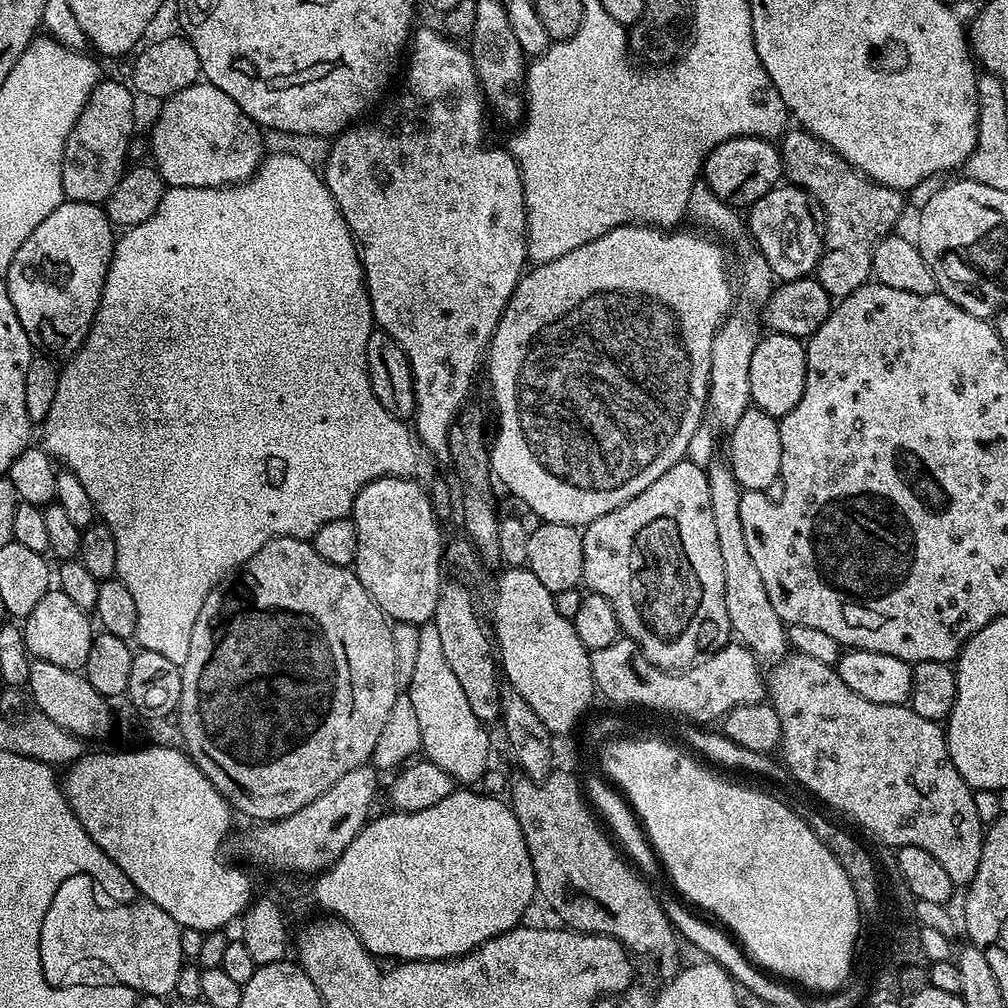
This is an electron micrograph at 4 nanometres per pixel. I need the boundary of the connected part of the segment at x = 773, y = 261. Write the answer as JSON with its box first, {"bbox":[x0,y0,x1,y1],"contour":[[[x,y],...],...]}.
{"bbox":[747,182,824,281],"contour":[[[791,182],[781,183],[769,190],[762,198],[758,198],[753,204],[747,205],[748,235],[756,243],[756,249],[766,258],[773,277],[777,281],[800,280],[803,276],[812,276],[817,264],[820,263],[820,257],[824,254],[824,237],[817,217],[816,220],[812,217],[812,208],[814,212],[814,204],[808,193]]]}

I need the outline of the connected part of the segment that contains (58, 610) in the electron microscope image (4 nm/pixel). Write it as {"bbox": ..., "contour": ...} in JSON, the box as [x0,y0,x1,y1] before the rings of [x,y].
{"bbox":[22,590,94,672],"contour":[[[50,590],[39,599],[38,606],[34,606],[34,610],[23,617],[22,627],[28,655],[42,662],[54,662],[54,666],[62,666],[71,672],[80,672],[86,666],[86,658],[90,658],[94,635],[92,624],[94,628],[93,617],[78,607],[66,593]]]}

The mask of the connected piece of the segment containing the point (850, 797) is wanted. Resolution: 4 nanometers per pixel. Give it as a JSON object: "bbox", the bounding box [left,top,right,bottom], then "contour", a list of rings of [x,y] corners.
{"bbox":[766,652,986,886],"contour":[[[792,652],[771,665],[766,676],[766,696],[770,701],[772,709],[778,714],[780,723],[780,747],[779,755],[782,757],[783,767],[787,775],[797,780],[808,792],[813,792],[820,800],[825,800],[832,808],[837,808],[840,812],[845,812],[856,824],[861,824],[870,835],[876,840],[881,840],[884,844],[889,844],[892,850],[901,848],[901,846],[922,846],[922,850],[934,854],[938,862],[950,874],[950,882],[954,886],[967,886],[972,883],[974,874],[978,874],[978,862],[982,862],[982,846],[984,845],[984,834],[986,825],[978,818],[978,809],[974,807],[973,789],[968,787],[962,774],[954,766],[950,758],[948,749],[948,737],[945,729],[937,721],[930,718],[922,718],[922,714],[914,714],[914,710],[908,704],[895,704],[886,706],[878,702],[866,702],[866,698],[861,698],[859,694],[854,694],[846,682],[836,673],[835,667],[831,664],[817,662],[814,658],[806,658],[806,654],[801,652]]]}

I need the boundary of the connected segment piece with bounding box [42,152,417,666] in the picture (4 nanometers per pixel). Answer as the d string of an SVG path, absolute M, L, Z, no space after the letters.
M276 152L265 155L261 160L256 173L241 180L238 184L230 184L222 188L170 188L165 187L162 194L162 202L158 202L158 208L146 222L129 228L119 233L116 245L112 248L112 261L108 267L108 273L104 279L102 298L98 302L98 310L94 314L92 329L89 330L84 345L67 361L68 364L60 372L56 380L56 393L52 396L52 405L48 408L48 417L44 420L44 442L42 448L52 458L59 462L65 469L82 482L86 494L90 494L90 502L94 502L99 519L108 525L108 529L114 534L114 546L118 546L118 562L116 563L116 576L130 590L134 598L134 606L138 606L138 626L136 627L135 643L143 651L162 654L162 658L170 658L170 662L183 666L186 662L186 654L190 654L190 633L194 630L194 618L198 618L198 610L202 610L202 602L212 593L212 589L224 579L225 576L236 571L240 565L245 564L263 544L270 542L276 536L289 536L299 540L311 541L318 534L326 522L334 522L334 518L343 516L351 517L354 498L370 483L383 476L407 476L411 477L416 468L416 448L414 432L405 421L394 418L378 398L374 398L374 390L370 386L368 377L368 363L366 362L366 338L374 330L372 319L372 307L368 290L364 287L364 267L360 264L360 253L352 232L348 229L346 218L342 218L340 207L334 202L330 190L324 184L323 175L316 172L300 156L291 156L288 152Z

